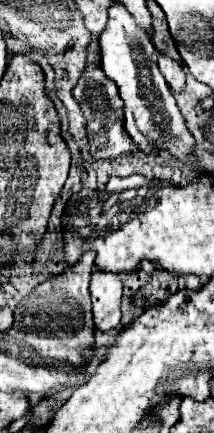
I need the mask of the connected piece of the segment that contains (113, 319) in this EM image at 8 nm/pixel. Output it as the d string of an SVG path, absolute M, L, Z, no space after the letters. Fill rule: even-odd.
M94 268L94 276L90 282L90 294L92 294L92 312L94 312L94 324L100 332L110 332L118 328L122 312L122 280L118 274L112 272L98 272Z

